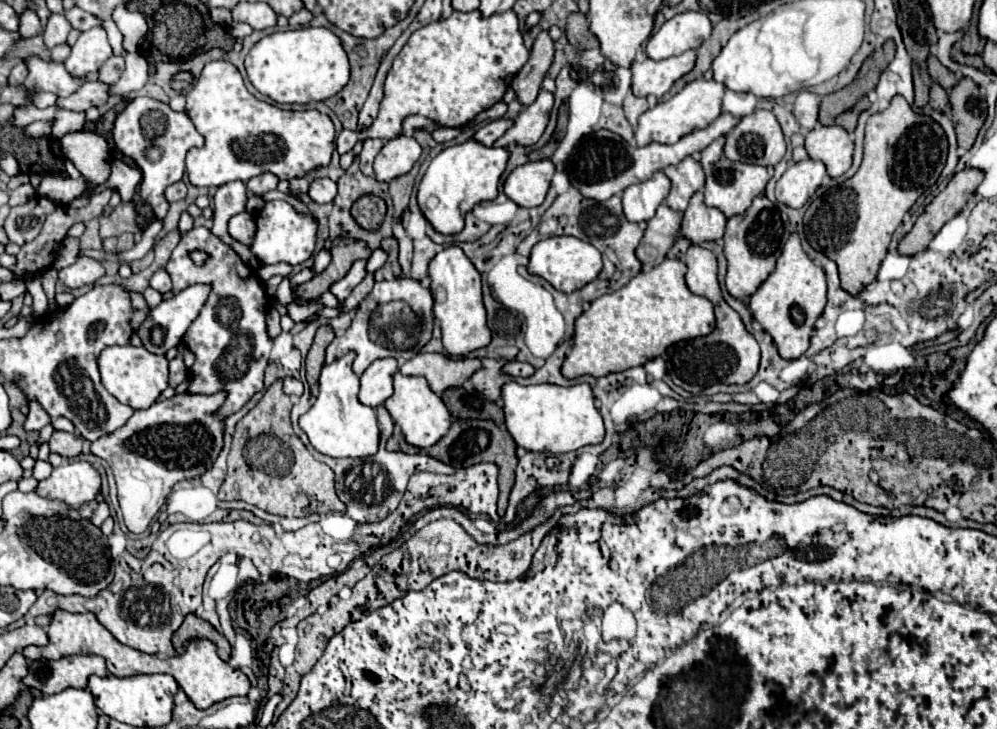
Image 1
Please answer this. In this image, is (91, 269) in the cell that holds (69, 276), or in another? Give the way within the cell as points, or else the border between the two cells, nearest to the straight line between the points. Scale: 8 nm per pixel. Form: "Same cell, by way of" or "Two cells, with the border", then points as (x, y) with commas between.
Same cell, by way of (80, 274)

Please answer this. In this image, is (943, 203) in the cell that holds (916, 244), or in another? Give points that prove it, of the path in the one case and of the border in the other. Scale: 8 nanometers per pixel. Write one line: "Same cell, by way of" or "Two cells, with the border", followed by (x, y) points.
Same cell, by way of (924, 220)

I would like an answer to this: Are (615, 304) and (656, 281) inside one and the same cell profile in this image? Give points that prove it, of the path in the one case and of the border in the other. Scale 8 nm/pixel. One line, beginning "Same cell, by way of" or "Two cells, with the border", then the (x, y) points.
Same cell, by way of (620, 305), (633, 285)

